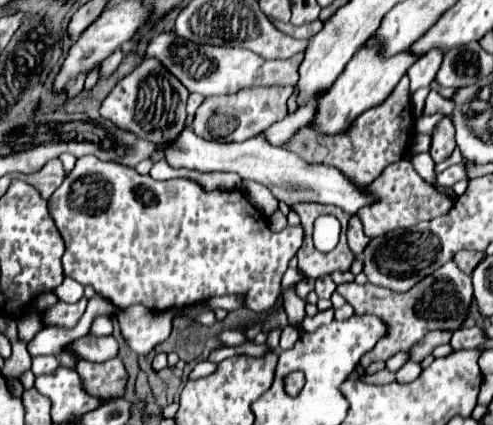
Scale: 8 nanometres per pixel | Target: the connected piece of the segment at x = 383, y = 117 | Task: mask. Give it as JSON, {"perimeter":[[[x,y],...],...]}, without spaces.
{"perimeter":[[[404,76],[394,88],[394,92],[382,104],[360,114],[350,126],[350,130],[336,136],[324,136],[310,130],[310,126],[304,126],[292,136],[288,150],[296,152],[306,162],[334,166],[355,184],[364,186],[371,184],[380,176],[388,164],[404,156],[404,152],[412,144],[412,122],[414,116],[410,104],[408,76]]]}

